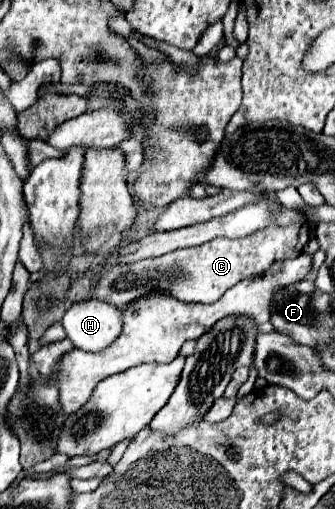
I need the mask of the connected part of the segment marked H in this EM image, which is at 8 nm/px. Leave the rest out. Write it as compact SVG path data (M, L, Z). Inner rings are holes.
M100 299L74 303L62 317L64 331L76 349L102 351L122 331L122 313L118 307Z

